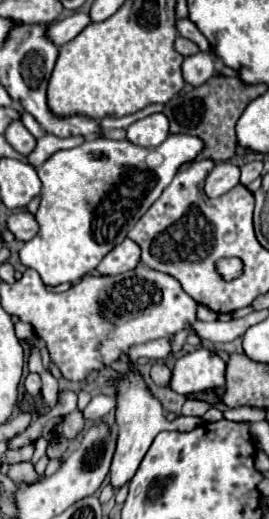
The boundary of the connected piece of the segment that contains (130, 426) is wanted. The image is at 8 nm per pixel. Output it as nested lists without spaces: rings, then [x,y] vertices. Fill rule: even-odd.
[[[128,371],[128,373],[122,373],[114,383],[114,399],[116,399],[116,425],[118,425],[118,439],[116,439],[116,451],[114,451],[114,457],[112,457],[112,465],[110,465],[110,483],[114,489],[126,485],[142,457],[146,455],[148,447],[152,445],[154,437],[160,433],[160,431],[168,431],[172,429],[172,423],[166,421],[164,417],[164,411],[162,411],[162,405],[160,401],[150,393],[150,389],[146,387],[140,371]]]

